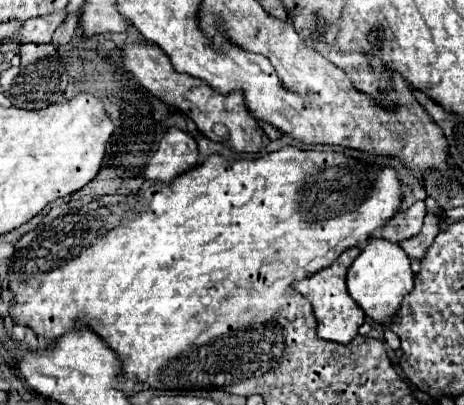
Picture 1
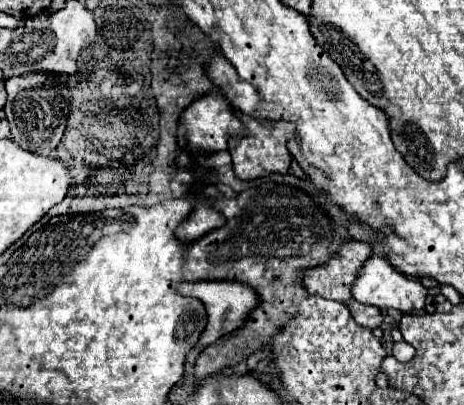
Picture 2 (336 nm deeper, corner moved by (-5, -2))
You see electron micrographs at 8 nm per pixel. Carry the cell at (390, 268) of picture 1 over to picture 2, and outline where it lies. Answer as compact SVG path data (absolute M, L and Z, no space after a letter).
M373 255L363 265L361 275L353 283L353 299L359 301L359 303L365 303L365 305L379 307L381 311L385 311L385 309L399 309L403 313L421 311L423 305L425 305L425 295L427 295L427 289L421 283L415 283L405 273L391 267L389 261L381 255Z

